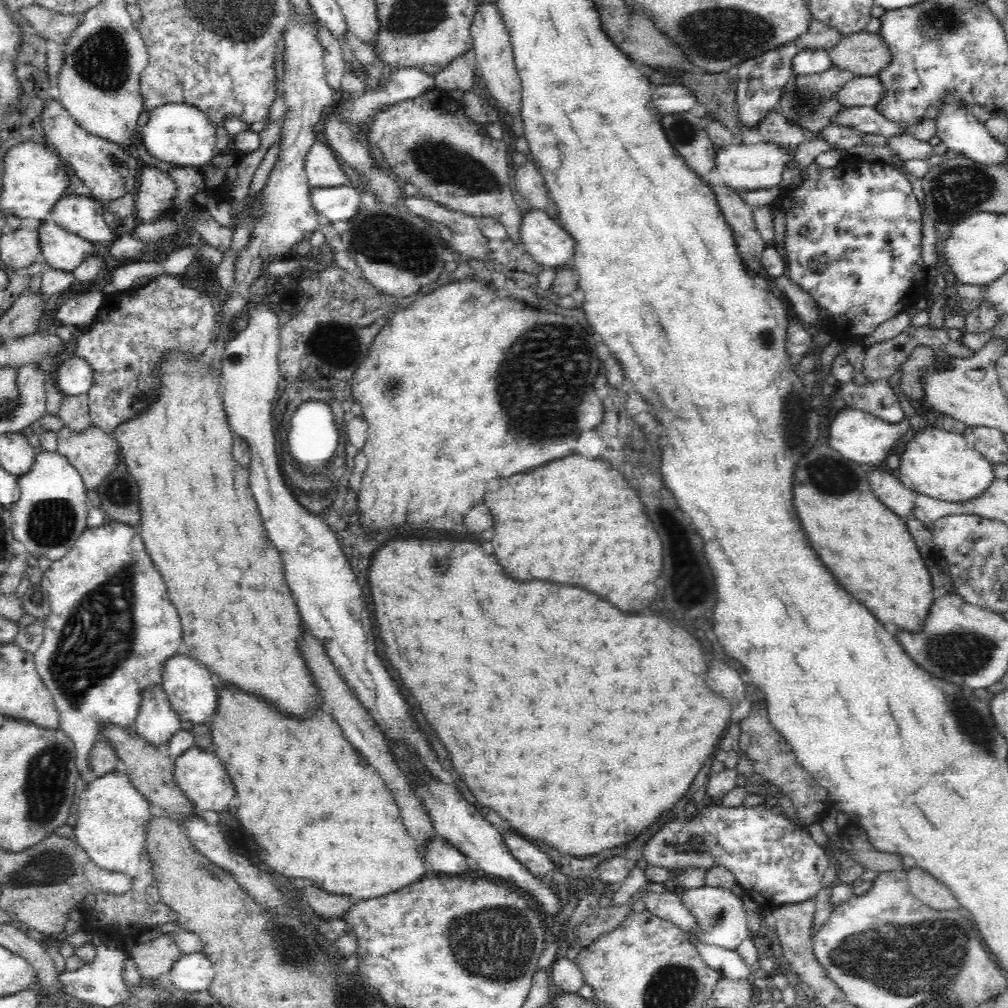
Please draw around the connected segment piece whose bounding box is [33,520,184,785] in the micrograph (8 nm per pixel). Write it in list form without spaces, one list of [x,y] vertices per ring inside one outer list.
[[[110,520],[110,524],[104,524],[98,526],[98,528],[87,528],[85,532],[82,532],[78,540],[74,541],[72,548],[60,560],[52,561],[52,565],[43,572],[41,586],[48,592],[50,614],[41,623],[43,626],[43,641],[33,654],[35,668],[39,676],[42,677],[44,684],[48,687],[48,690],[52,693],[57,711],[59,712],[59,728],[74,741],[75,765],[77,766],[77,771],[80,772],[80,778],[87,785],[90,780],[96,778],[92,774],[92,767],[90,767],[90,752],[92,752],[96,740],[104,734],[104,726],[111,724],[111,726],[132,728],[136,716],[138,716],[138,710],[140,710],[142,694],[148,692],[152,686],[162,686],[162,674],[167,664],[166,660],[172,658],[174,654],[183,652],[182,622],[180,622],[180,616],[178,616],[176,608],[172,606],[172,602],[168,598],[166,584],[164,584],[158,568],[152,564],[152,560],[148,556],[148,551],[146,551],[146,545],[144,545],[141,534],[139,534],[137,528],[118,522],[117,520]]]

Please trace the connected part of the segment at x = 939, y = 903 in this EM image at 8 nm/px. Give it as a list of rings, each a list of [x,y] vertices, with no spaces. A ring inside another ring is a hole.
[[[918,864],[906,872],[910,891],[918,901],[934,910],[958,911],[959,903],[952,895],[952,891],[946,888],[936,876]]]

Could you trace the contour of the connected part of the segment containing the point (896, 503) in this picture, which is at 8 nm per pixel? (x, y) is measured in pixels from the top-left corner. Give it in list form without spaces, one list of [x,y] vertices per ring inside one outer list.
[[[884,469],[884,472],[874,470],[868,476],[870,478],[870,488],[882,501],[882,504],[892,509],[894,513],[898,513],[900,518],[907,514],[913,514],[915,492],[900,484],[898,478],[892,476],[891,471],[886,469]]]

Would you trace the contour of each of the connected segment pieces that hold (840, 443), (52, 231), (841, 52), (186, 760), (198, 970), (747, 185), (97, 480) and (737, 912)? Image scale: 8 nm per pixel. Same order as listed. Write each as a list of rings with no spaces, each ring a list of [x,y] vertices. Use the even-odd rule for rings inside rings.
[[[848,408],[840,412],[831,423],[828,444],[841,456],[854,460],[858,464],[882,464],[892,453],[899,451],[902,442],[907,438],[911,424],[908,420],[891,424],[871,412]]]
[[[51,215],[46,216],[38,226],[38,237],[40,237],[40,248],[43,258],[54,269],[72,273],[86,258],[92,258],[94,254],[102,256],[102,252],[98,249],[97,244],[91,243],[89,240],[84,240],[82,237],[60,228],[54,222]]]
[[[868,31],[844,35],[839,44],[828,50],[833,66],[853,72],[856,77],[878,77],[885,68],[892,65],[892,52],[884,37],[880,34],[872,34]]]
[[[198,746],[188,747],[175,758],[174,778],[184,794],[194,803],[194,808],[201,811],[213,810],[220,812],[228,806],[234,796],[234,783],[230,780],[225,766],[211,751]]]
[[[203,953],[178,958],[170,970],[170,978],[176,988],[187,992],[202,992],[214,980],[215,970]]]
[[[764,140],[751,145],[730,144],[716,154],[716,170],[722,176],[724,184],[732,187],[736,192],[768,190],[780,183],[784,170],[797,169],[797,167],[796,147]]]
[[[64,426],[56,433],[57,437],[57,454],[64,456],[69,464],[82,475],[82,480],[86,490],[95,490],[100,486],[110,472],[118,469],[120,462],[120,443],[114,435],[102,432],[100,428],[90,426],[85,432],[74,433],[68,427]]]
[[[709,885],[701,888],[686,889],[681,897],[683,904],[697,917],[700,928],[698,943],[720,946],[726,950],[737,951],[742,941],[751,937],[746,926],[747,911],[740,897],[726,888],[712,888]]]

